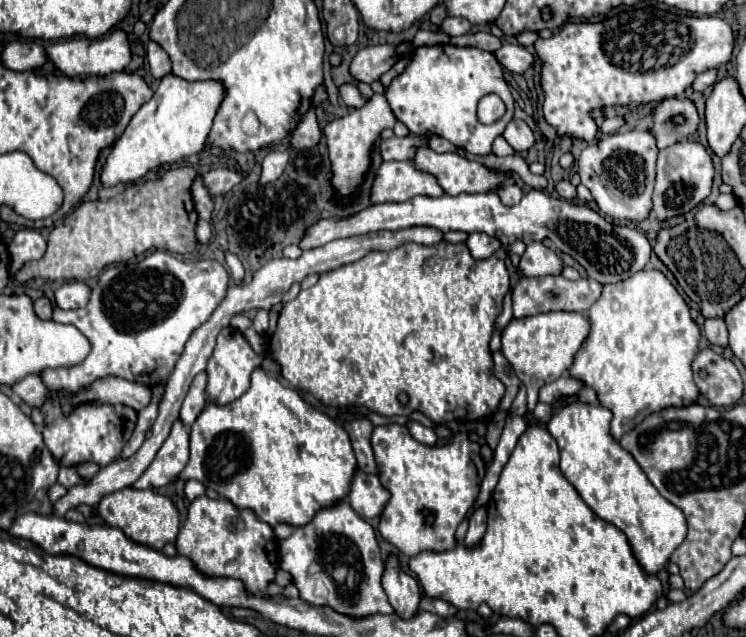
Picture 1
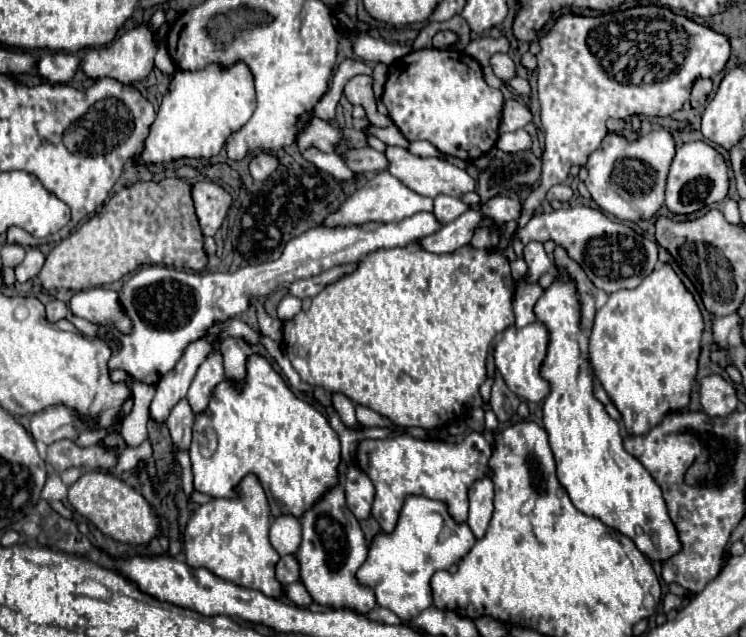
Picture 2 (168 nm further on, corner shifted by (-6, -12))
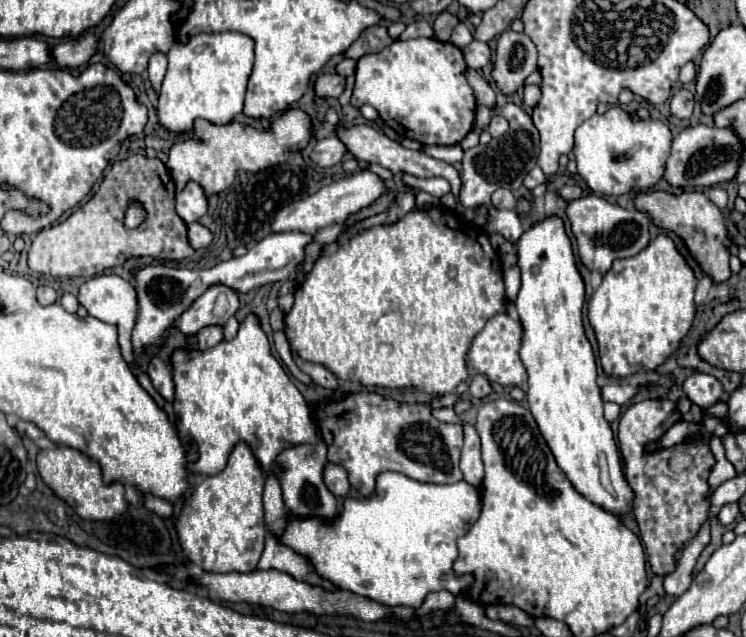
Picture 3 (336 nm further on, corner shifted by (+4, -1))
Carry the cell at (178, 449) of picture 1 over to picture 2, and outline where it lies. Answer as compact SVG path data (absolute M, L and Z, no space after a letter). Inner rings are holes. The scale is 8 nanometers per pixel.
M182 398L172 410L166 420L172 442L178 450L188 450L190 448L190 438L192 438L192 424L194 424L194 412L188 404L186 398Z

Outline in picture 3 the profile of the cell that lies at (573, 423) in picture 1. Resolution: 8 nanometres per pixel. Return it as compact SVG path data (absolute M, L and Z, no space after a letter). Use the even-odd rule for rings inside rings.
M542 219L520 237L516 249L522 287L514 307L524 327L520 359L528 371L526 397L530 411L572 487L608 513L630 515L636 495L622 471L614 433L602 413L600 387L596 385L596 361L582 327L584 283L576 269L562 219ZM600 455L606 459L614 493L606 491L600 483Z

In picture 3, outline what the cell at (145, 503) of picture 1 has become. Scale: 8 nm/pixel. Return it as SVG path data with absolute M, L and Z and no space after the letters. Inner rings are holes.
M56 447L52 451L40 451L38 455L38 471L46 485L66 503L74 507L74 511L82 519L90 521L112 521L128 511L128 501L124 499L124 485L120 481L114 481L110 485L102 479L102 469L98 461L90 459L88 455L80 453L72 447Z

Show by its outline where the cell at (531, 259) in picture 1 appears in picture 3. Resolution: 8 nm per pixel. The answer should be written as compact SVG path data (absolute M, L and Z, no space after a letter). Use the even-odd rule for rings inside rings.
M490 207L490 219L488 219L486 231L500 233L500 235L504 235L504 239L508 239L516 245L524 233L524 227L514 211L498 211L498 209Z

